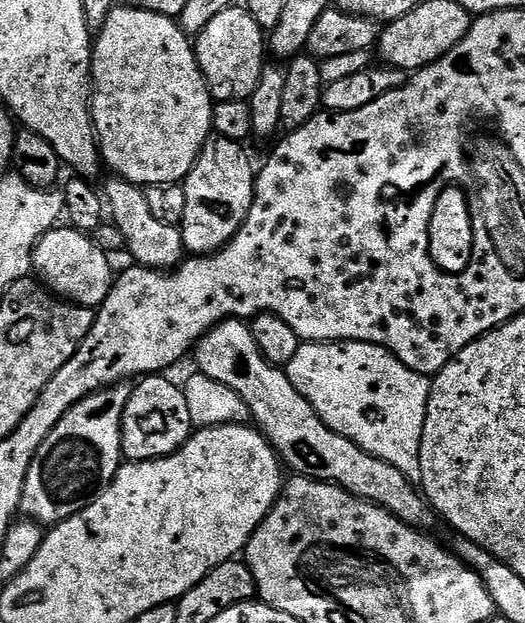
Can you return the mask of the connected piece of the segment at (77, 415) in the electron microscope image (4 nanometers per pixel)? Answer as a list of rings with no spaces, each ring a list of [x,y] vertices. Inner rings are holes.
[[[118,383],[87,395],[63,415],[27,471],[20,512],[42,527],[52,527],[74,517],[84,509],[110,481],[123,464],[121,420],[134,386]]]

